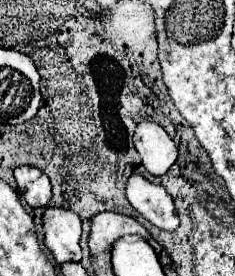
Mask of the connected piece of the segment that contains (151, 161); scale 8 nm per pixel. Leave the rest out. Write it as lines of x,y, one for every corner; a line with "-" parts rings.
142,122
136,126
134,146
142,158
142,166
152,176
164,176
178,156
176,144
156,122

